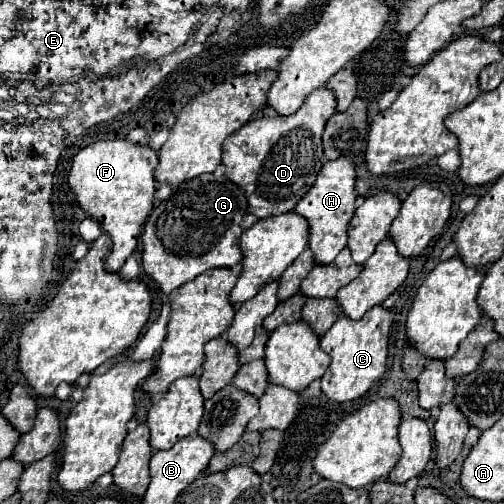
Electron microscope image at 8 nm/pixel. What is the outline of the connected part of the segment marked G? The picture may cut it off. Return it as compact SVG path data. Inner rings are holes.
M203 174L187 180L173 194L157 204L143 228L143 270L163 292L173 292L189 280L211 268L235 268L241 264L239 240L243 234L241 220L247 214L243 190L223 174Z

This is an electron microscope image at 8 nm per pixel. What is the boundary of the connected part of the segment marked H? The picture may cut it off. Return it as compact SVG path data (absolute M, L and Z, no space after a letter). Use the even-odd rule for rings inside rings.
M341 156L339 160L331 160L331 162L323 164L313 188L295 206L295 212L305 216L309 222L309 228L311 228L309 248L315 252L317 264L333 262L335 256L347 246L347 240L349 240L347 230L349 230L349 222L355 214L355 200L357 200L355 166L351 160Z

